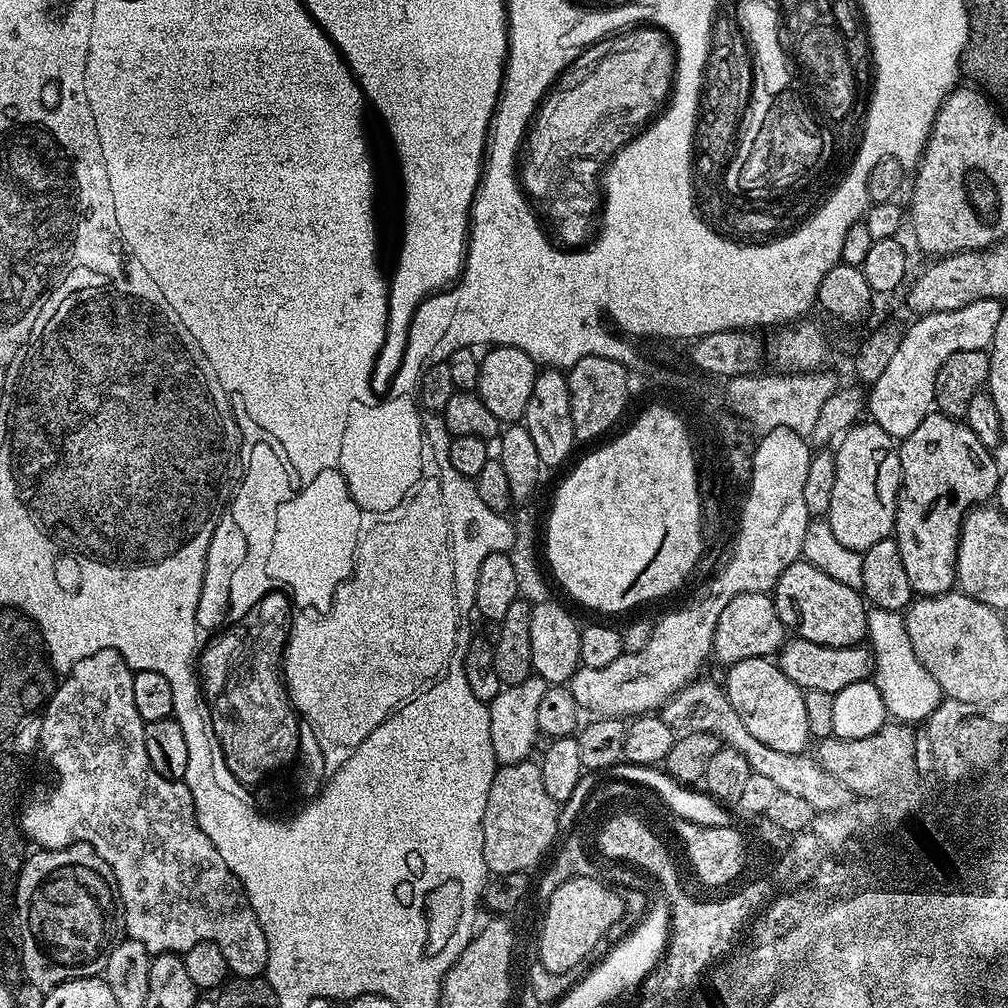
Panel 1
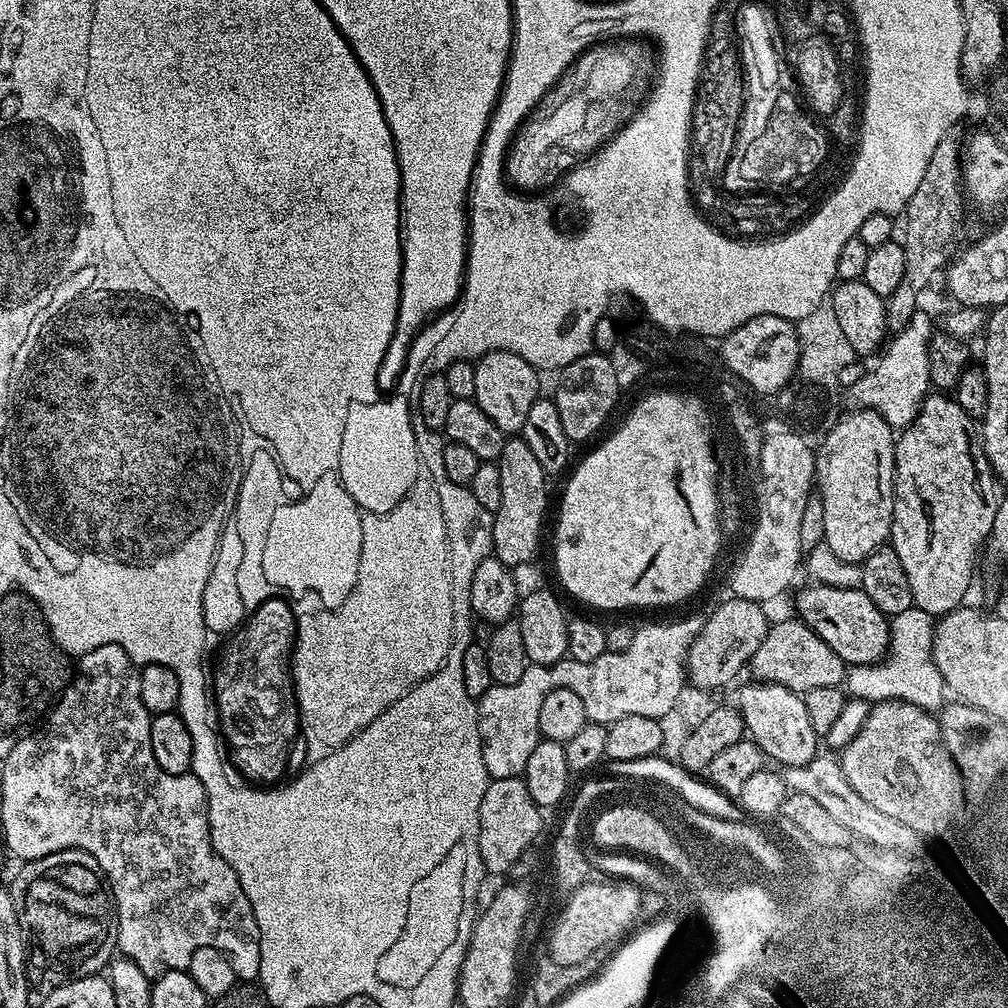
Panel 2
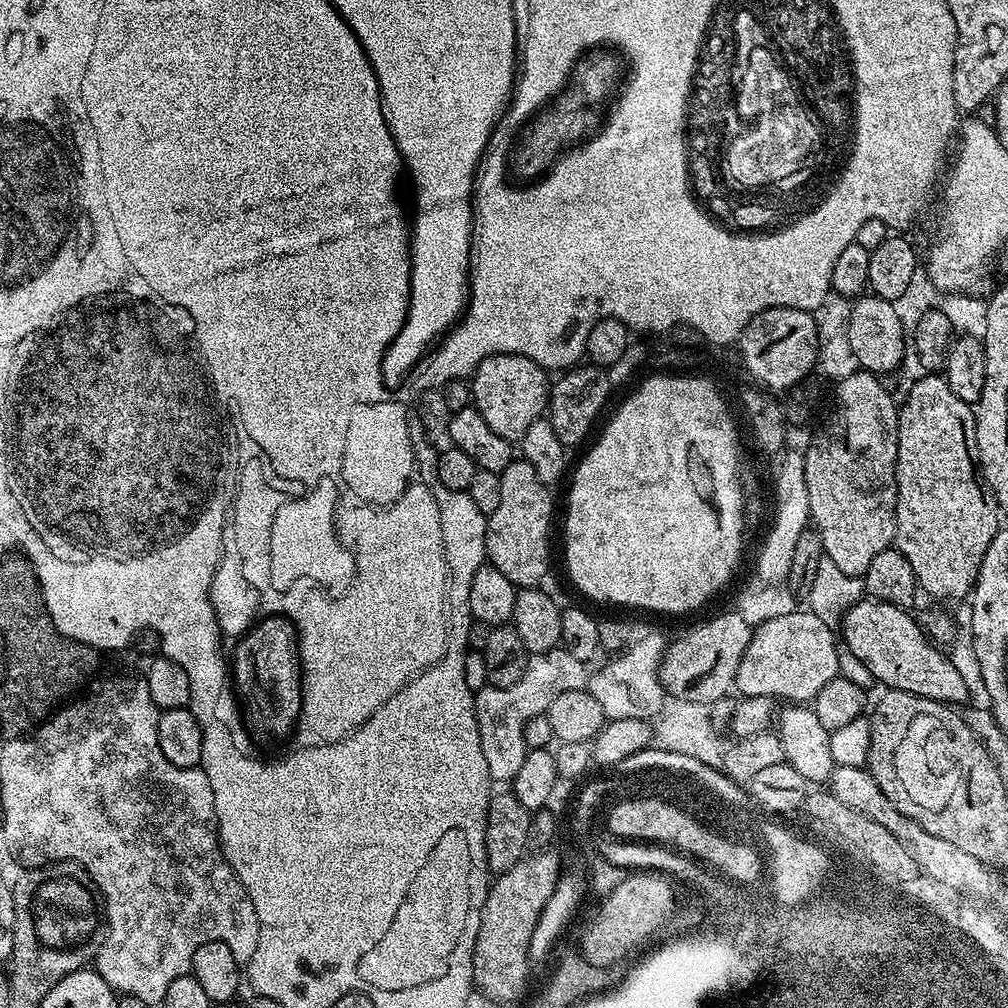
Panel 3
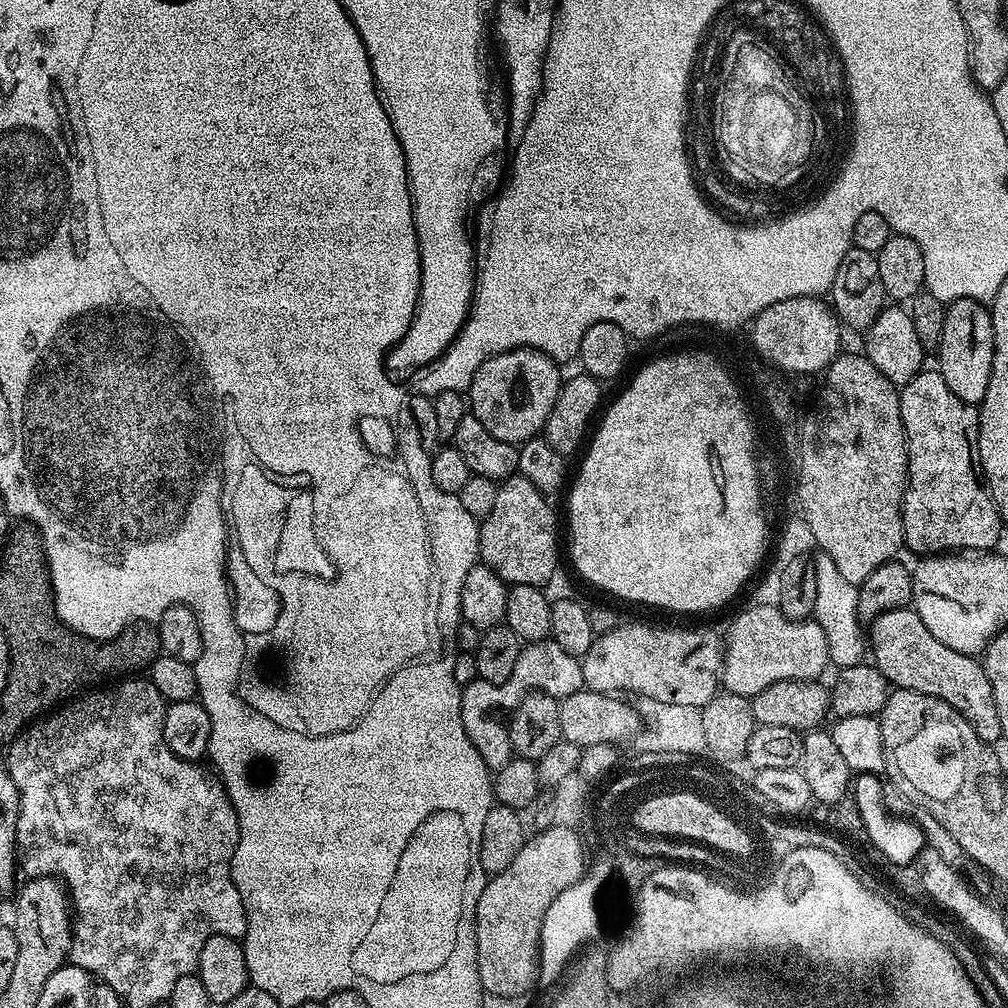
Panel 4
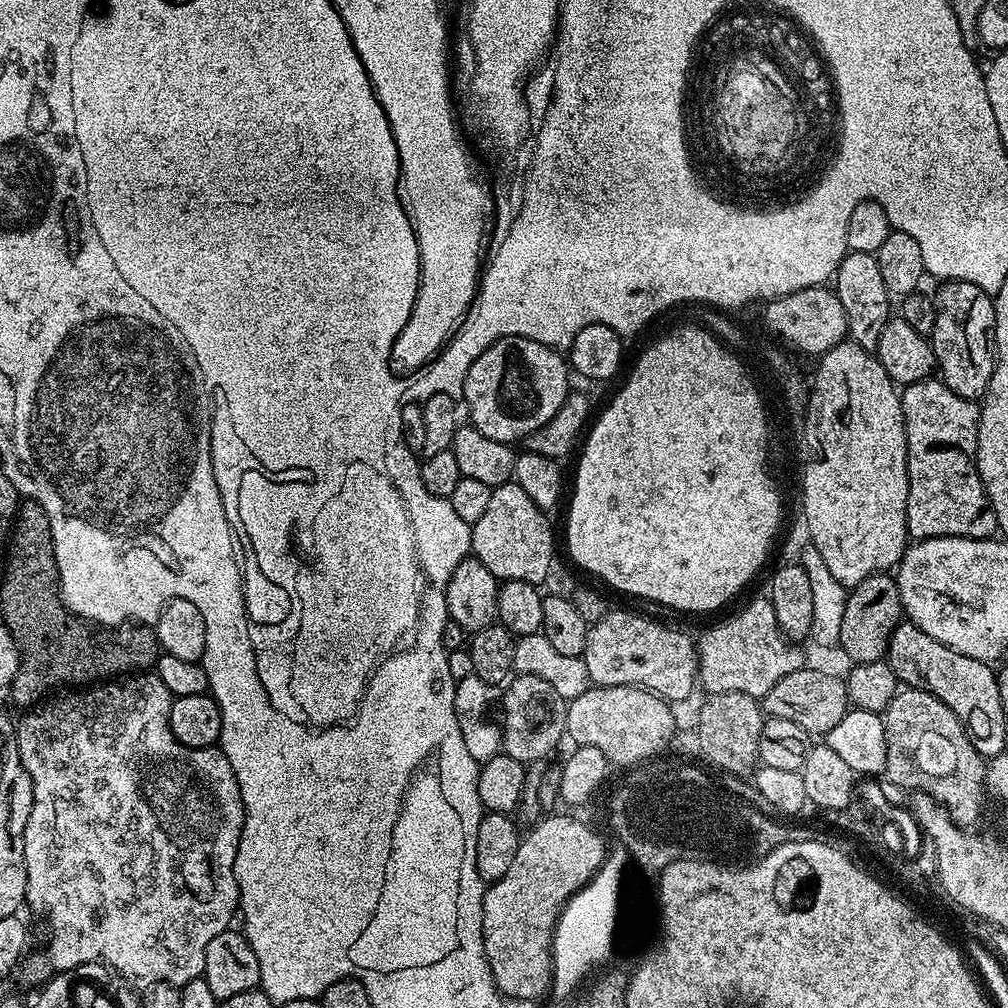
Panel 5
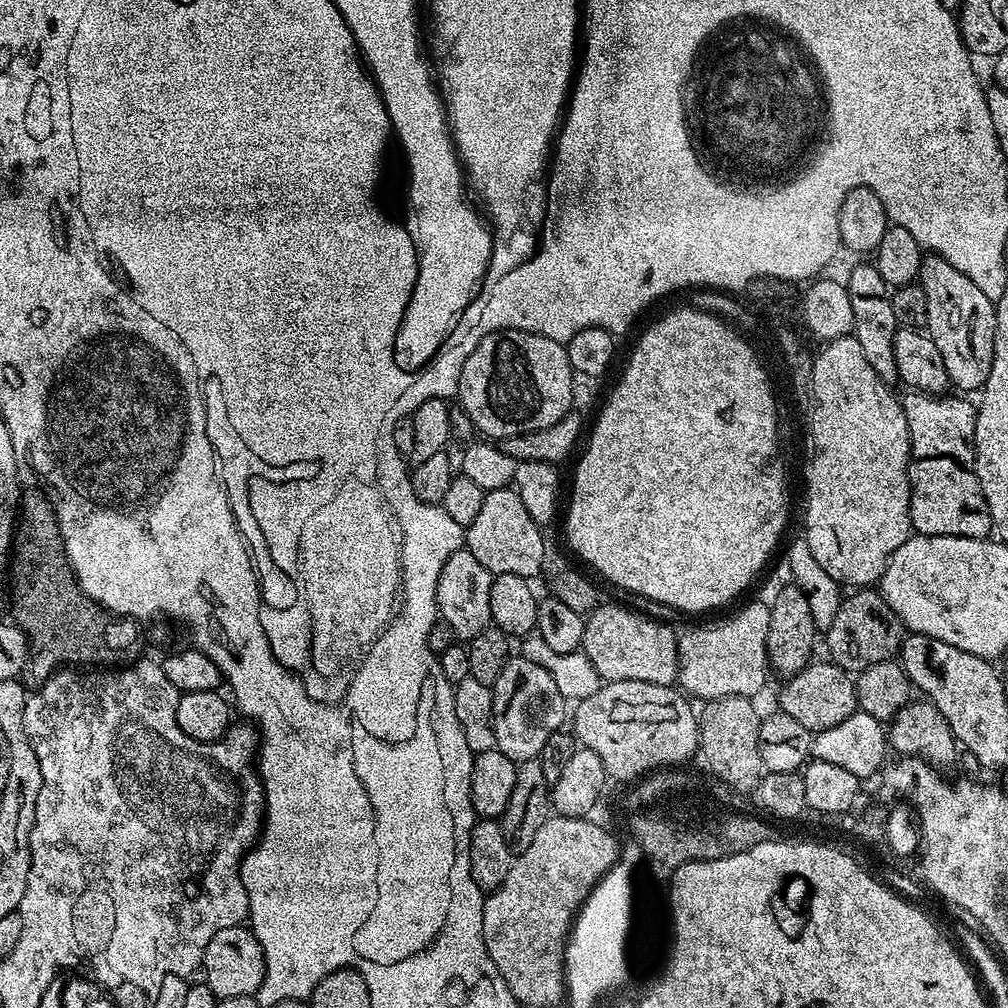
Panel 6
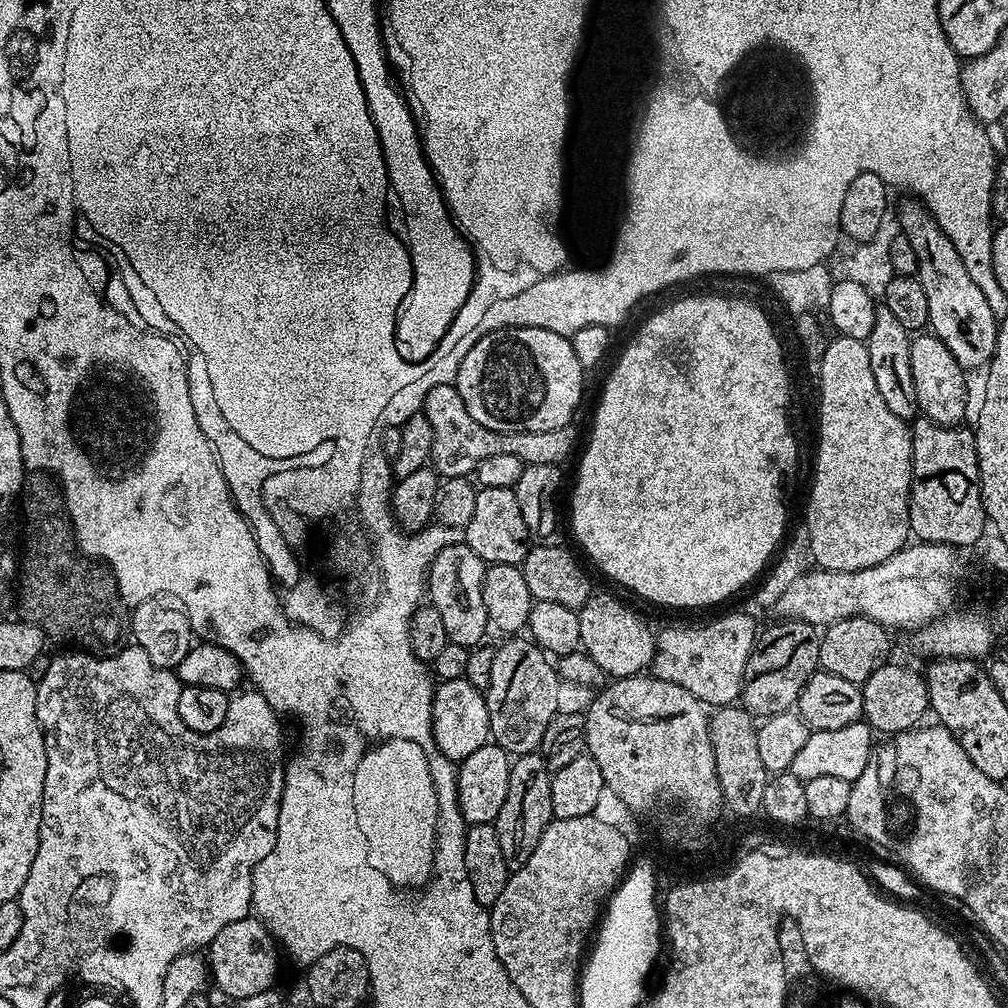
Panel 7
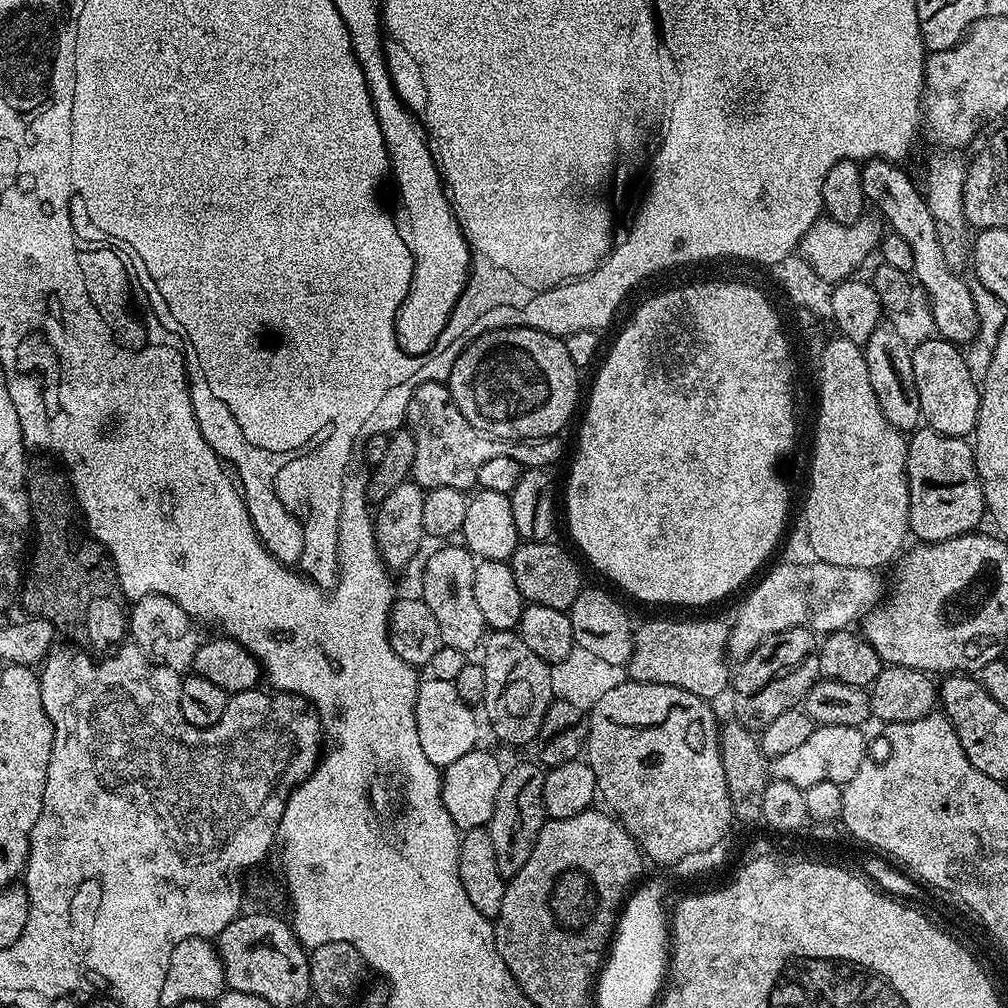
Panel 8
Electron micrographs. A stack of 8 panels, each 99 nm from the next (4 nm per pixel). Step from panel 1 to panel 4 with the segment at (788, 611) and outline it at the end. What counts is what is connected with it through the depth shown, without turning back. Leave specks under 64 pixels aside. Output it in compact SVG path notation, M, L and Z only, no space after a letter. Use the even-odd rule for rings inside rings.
M905 606L884 612L871 621L872 644L870 640L870 656L876 668L887 678L889 685L896 688L909 688L927 696L944 700L982 738L985 742L999 741L1002 722L998 722L998 706L994 706L994 690L990 686L990 678L986 678L984 665L976 656L958 654L958 650L950 650L950 646L942 646L926 626L922 626L922 618Z

